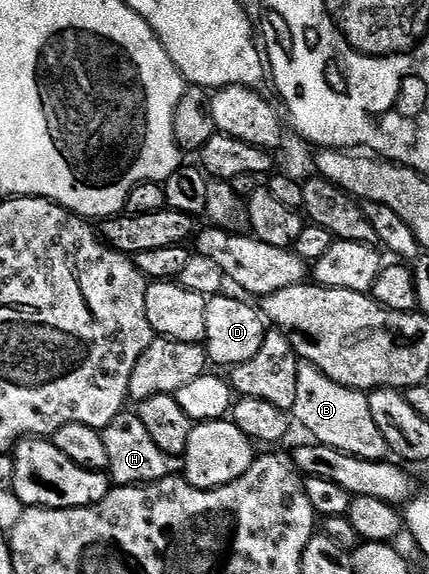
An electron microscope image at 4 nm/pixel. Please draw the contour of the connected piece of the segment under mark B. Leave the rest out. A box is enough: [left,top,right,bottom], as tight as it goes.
[292,364,387,461]

